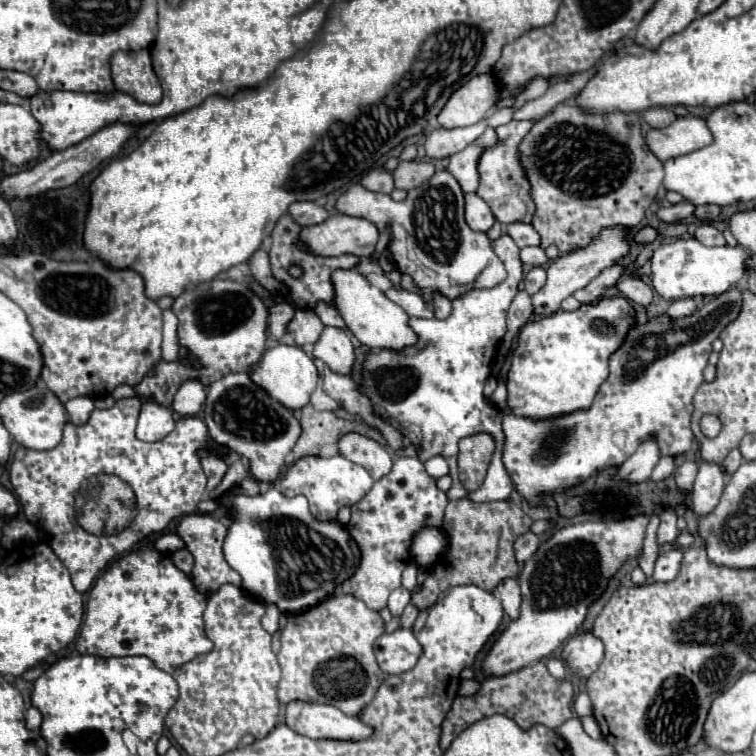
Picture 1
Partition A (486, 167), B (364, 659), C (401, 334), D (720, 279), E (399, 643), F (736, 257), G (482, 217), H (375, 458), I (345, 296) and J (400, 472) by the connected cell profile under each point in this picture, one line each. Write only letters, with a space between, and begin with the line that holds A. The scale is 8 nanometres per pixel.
A
B
C I
D F
E
G
H
J

